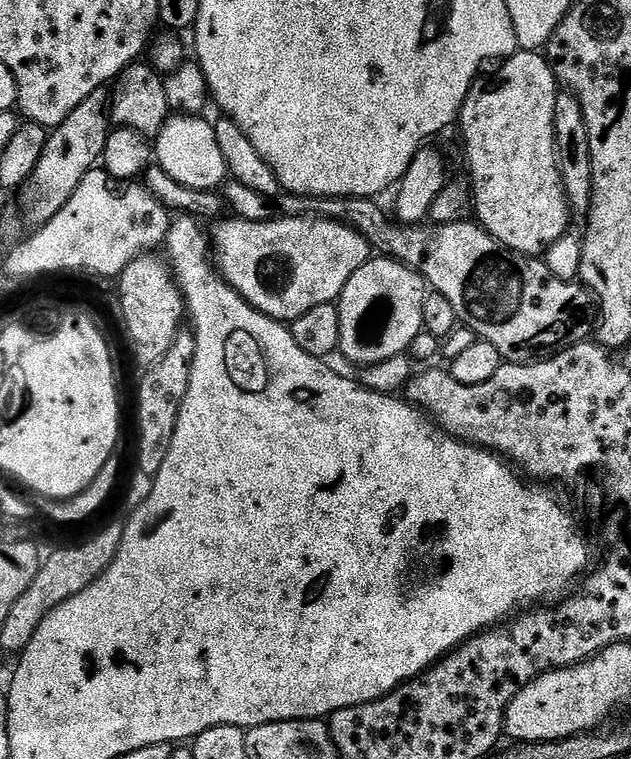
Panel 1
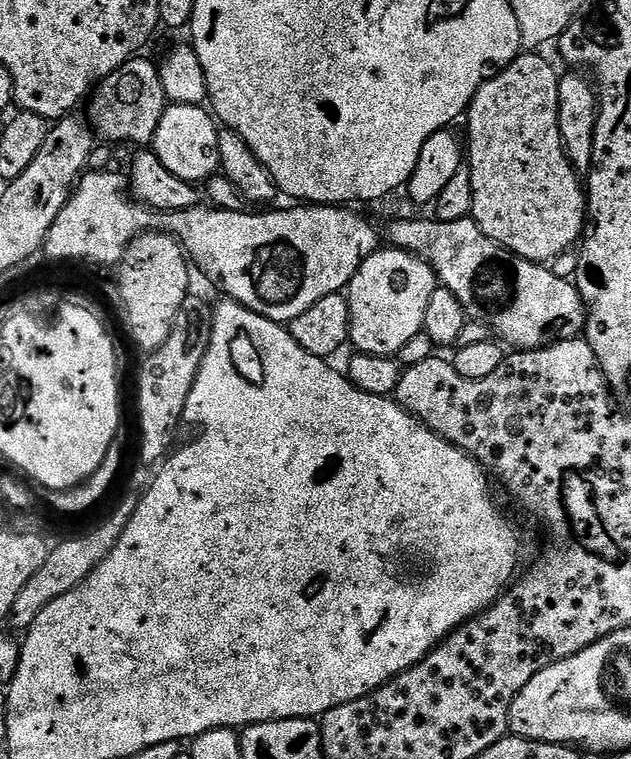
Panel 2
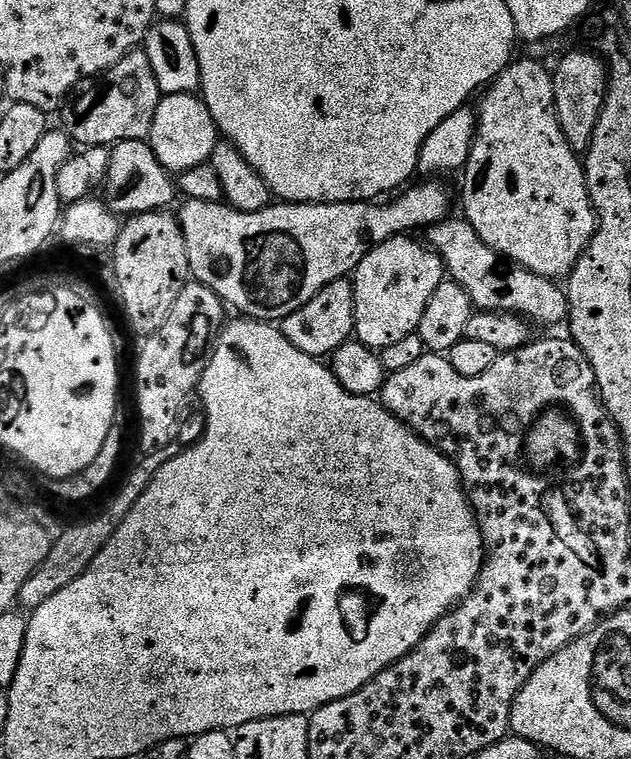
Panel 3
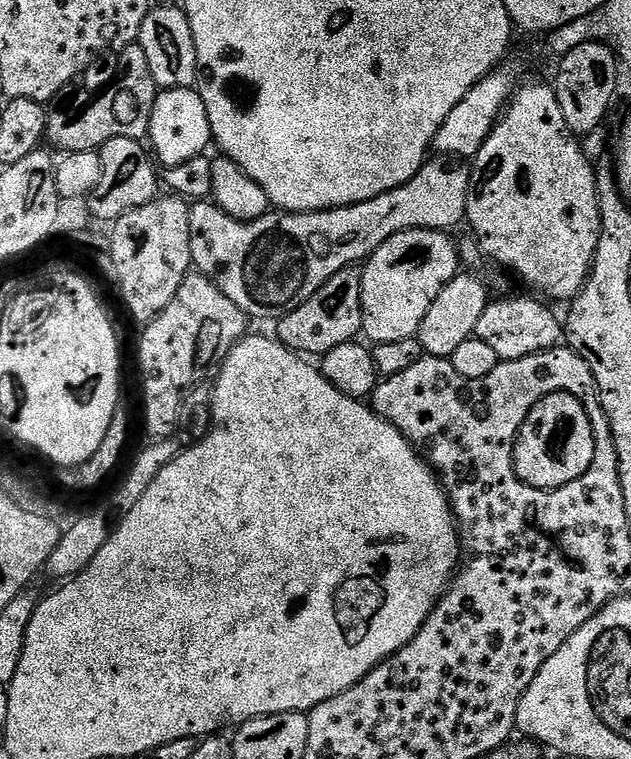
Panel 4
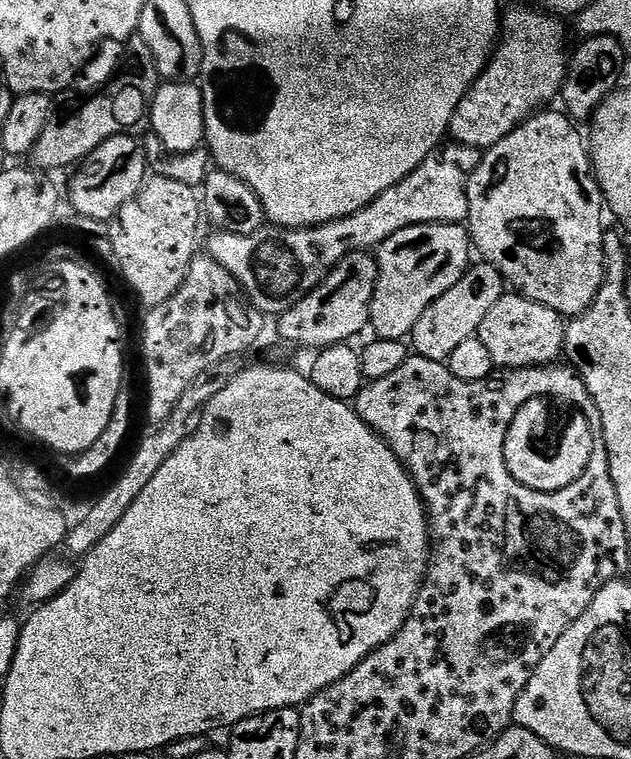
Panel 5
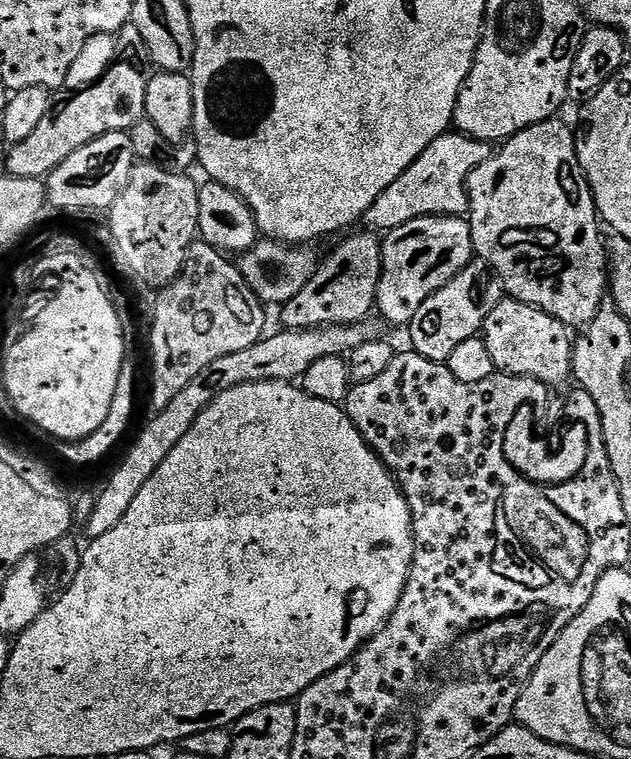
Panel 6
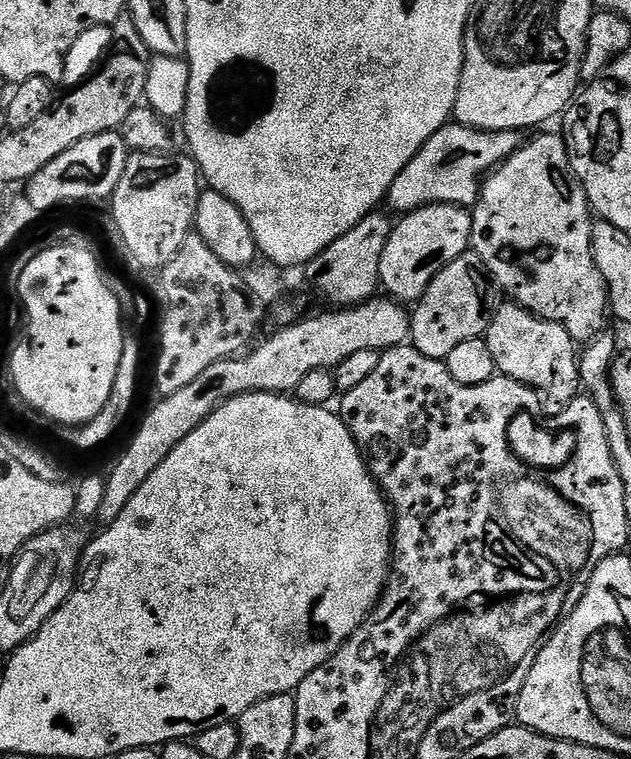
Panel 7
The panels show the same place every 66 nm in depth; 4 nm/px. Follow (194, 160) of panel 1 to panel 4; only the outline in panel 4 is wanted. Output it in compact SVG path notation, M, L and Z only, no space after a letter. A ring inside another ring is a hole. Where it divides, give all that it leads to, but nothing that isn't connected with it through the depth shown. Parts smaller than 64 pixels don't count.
M166 88L157 91L154 110L150 114L147 139L152 140L151 151L164 168L182 166L205 155L213 138L206 114L206 102L202 102L199 91L196 88Z

